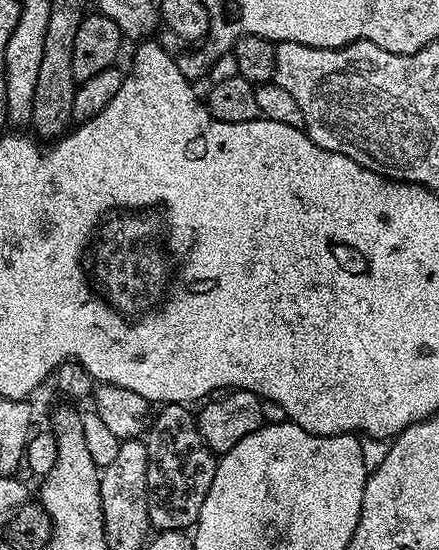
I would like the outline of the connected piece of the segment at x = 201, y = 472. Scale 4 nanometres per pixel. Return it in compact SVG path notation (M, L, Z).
M168 403L163 406L160 414L153 416L150 428L146 433L148 446L148 470L146 483L148 484L148 523L153 530L178 529L188 531L195 526L200 518L202 503L206 503L206 495L210 491L210 483L214 483L216 474L217 454L213 453L202 439L196 427L193 410L184 403Z

